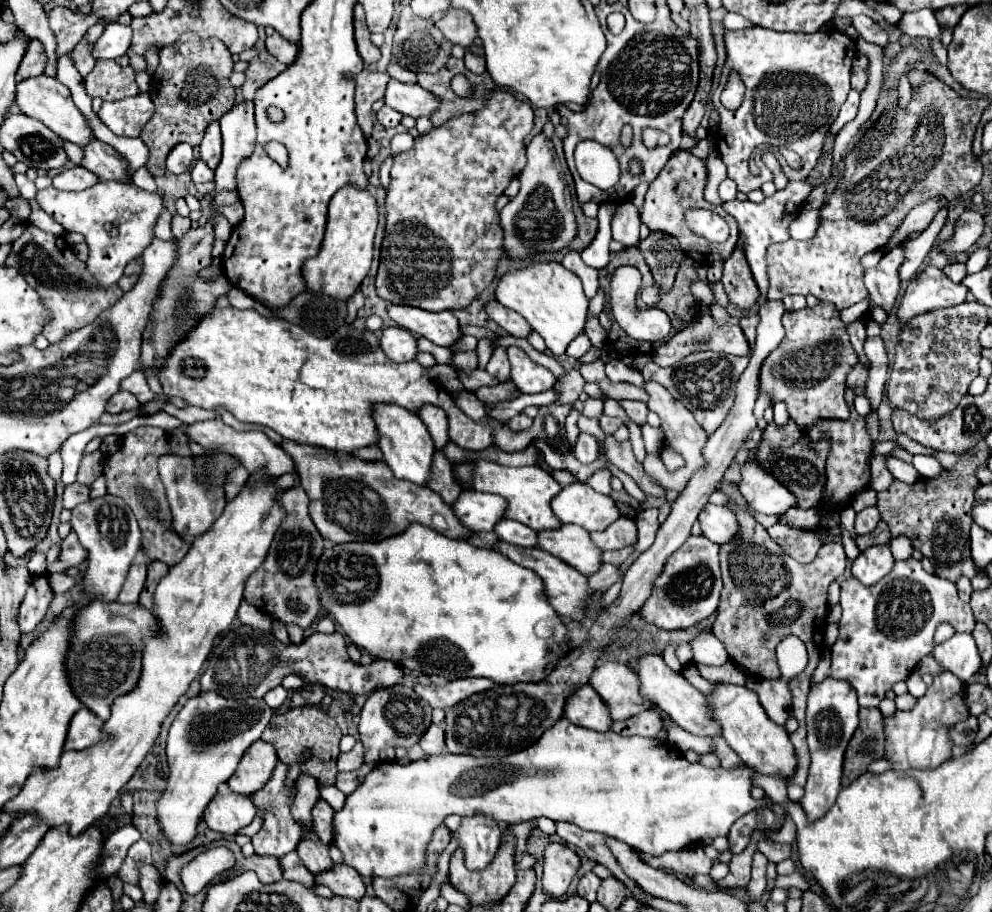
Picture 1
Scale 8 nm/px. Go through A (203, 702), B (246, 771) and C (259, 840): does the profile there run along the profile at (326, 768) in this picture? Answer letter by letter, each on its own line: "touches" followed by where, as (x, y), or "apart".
A: touches (265, 726)
B: touches (273, 747)
C: touches (283, 763)

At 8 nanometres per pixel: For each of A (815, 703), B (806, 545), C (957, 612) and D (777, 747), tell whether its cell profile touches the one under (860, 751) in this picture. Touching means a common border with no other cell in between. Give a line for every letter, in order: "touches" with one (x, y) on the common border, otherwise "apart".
A: touches (847, 746)
B: apart
C: touches (869, 707)
D: apart

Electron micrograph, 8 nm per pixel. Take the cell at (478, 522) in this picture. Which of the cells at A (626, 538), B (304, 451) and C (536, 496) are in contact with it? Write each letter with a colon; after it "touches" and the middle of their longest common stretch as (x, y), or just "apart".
A: apart
B: touches (461, 520)
C: touches (496, 494)

